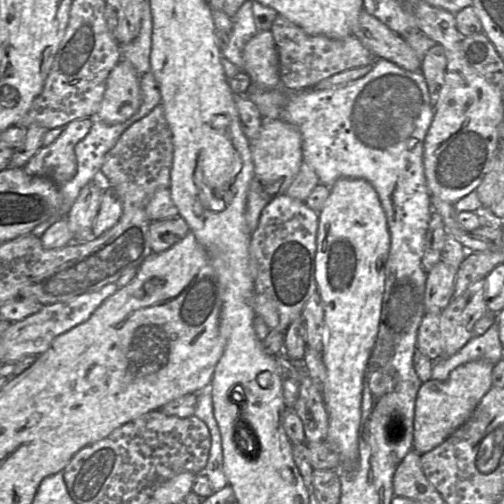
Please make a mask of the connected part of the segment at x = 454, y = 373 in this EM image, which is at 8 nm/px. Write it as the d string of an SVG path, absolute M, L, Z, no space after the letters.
M475 360L453 369L444 381L430 379L422 383L415 405L413 450L419 454L431 451L469 420L492 387L493 368L486 360Z

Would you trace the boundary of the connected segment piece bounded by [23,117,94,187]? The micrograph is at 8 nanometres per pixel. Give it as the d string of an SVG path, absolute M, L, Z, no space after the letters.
M85 117L69 122L50 145L42 146L36 152L24 171L48 178L58 187L71 180L77 171L75 145L88 134L93 120L92 117Z

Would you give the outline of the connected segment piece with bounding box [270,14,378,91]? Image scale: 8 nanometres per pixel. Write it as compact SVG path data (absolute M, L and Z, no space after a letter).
M280 14L273 21L270 31L277 47L281 85L290 91L312 88L328 77L373 64L378 59L354 35L344 38L309 35Z

